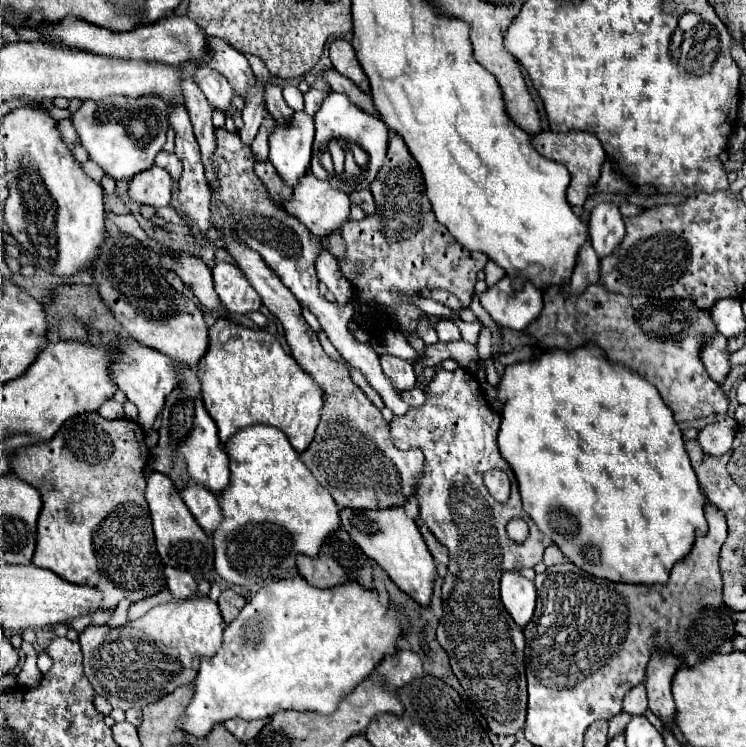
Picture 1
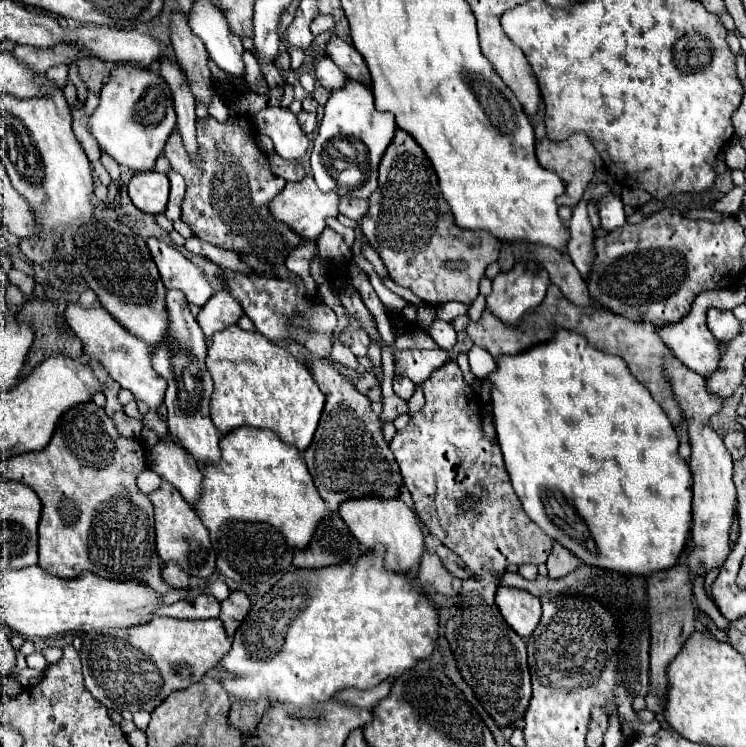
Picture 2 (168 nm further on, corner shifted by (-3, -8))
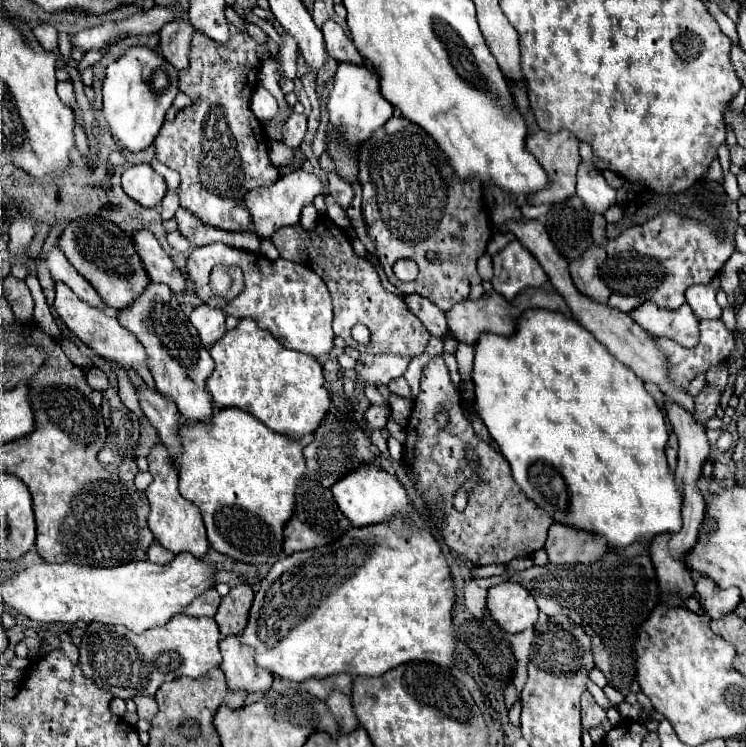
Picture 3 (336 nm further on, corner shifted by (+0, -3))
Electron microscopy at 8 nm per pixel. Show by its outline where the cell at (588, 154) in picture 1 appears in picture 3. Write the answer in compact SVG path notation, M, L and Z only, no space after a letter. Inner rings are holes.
M538 131L538 133L534 133L534 135L530 135L526 139L526 149L538 159L538 163L544 167L544 171L548 173L548 177L552 181L552 185L548 189L534 193L528 199L528 203L532 203L532 205L560 203L560 201L566 201L570 195L574 195L574 189L576 189L576 169L580 165L578 145L580 145L580 141L570 131L558 131L558 133Z

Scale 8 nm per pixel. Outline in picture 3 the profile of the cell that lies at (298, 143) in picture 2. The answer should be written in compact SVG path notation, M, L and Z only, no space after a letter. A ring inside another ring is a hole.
M258 87L258 89L254 91L254 95L252 95L252 99L250 99L250 109L252 109L252 113L254 113L262 123L272 121L272 119L278 115L278 111L280 111L274 95L272 95L270 91L266 91L264 87Z

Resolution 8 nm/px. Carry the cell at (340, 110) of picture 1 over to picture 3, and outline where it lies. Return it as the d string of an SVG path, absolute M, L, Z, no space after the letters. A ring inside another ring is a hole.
M342 63L338 65L338 71L334 75L334 87L328 97L328 153L336 163L336 175L344 179L346 183L358 183L358 159L356 151L364 141L372 137L374 131L384 127L384 123L392 117L394 107L380 95L378 83L376 83L376 71L370 71L366 65L352 65ZM334 133L334 135L332 135ZM340 133L346 137L344 143L338 143Z

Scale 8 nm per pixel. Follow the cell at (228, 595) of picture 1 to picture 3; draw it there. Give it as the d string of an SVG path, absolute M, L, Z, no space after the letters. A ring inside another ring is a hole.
M246 583L234 585L230 593L222 597L218 613L214 615L222 635L238 635L244 629L252 599L254 599L254 591Z

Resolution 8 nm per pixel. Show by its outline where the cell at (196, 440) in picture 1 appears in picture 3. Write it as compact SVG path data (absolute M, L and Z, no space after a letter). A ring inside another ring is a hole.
M150 283L144 295L140 295L140 299L136 299L128 311L118 313L118 319L144 345L158 393L172 399L188 423L210 423L212 399L206 391L206 379L214 369L214 361L208 349L202 345L196 327L188 323L188 317L184 315L174 291L168 285Z

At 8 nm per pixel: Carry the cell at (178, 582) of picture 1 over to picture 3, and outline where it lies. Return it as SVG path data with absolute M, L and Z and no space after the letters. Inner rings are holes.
M154 543L148 551L148 561L156 563L156 565L168 565L172 559L174 559L174 555L168 549L158 547L158 543Z

